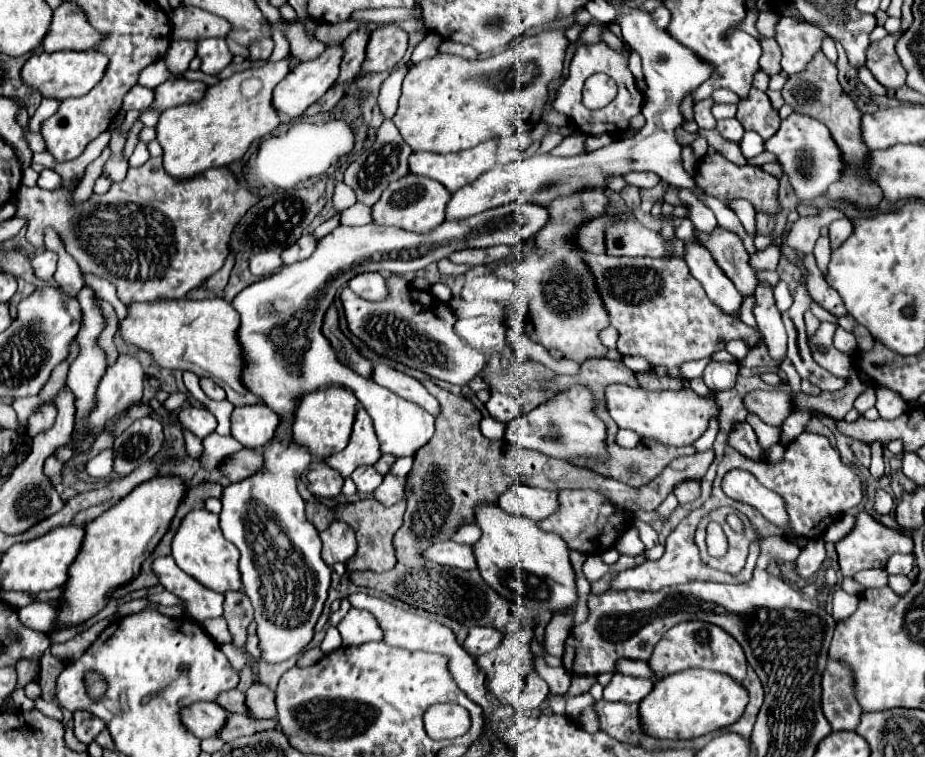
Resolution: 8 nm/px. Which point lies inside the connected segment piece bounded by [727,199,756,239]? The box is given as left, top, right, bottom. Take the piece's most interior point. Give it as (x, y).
(743, 209)

